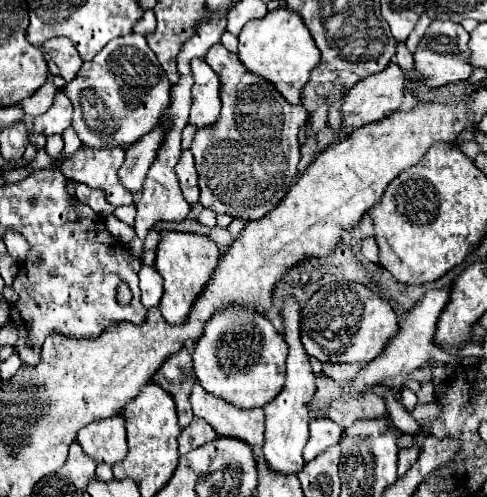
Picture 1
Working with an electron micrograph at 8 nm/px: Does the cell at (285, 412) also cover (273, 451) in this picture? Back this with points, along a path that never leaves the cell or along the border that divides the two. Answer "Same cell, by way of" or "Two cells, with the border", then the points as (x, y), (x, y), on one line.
Same cell, by way of (278, 431)

